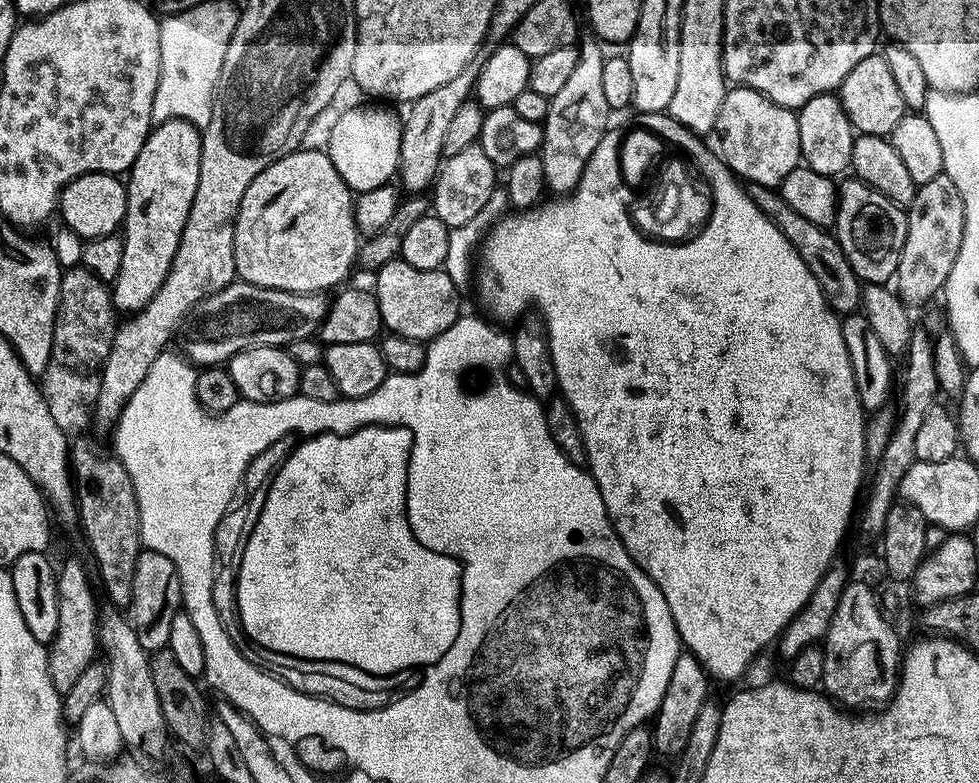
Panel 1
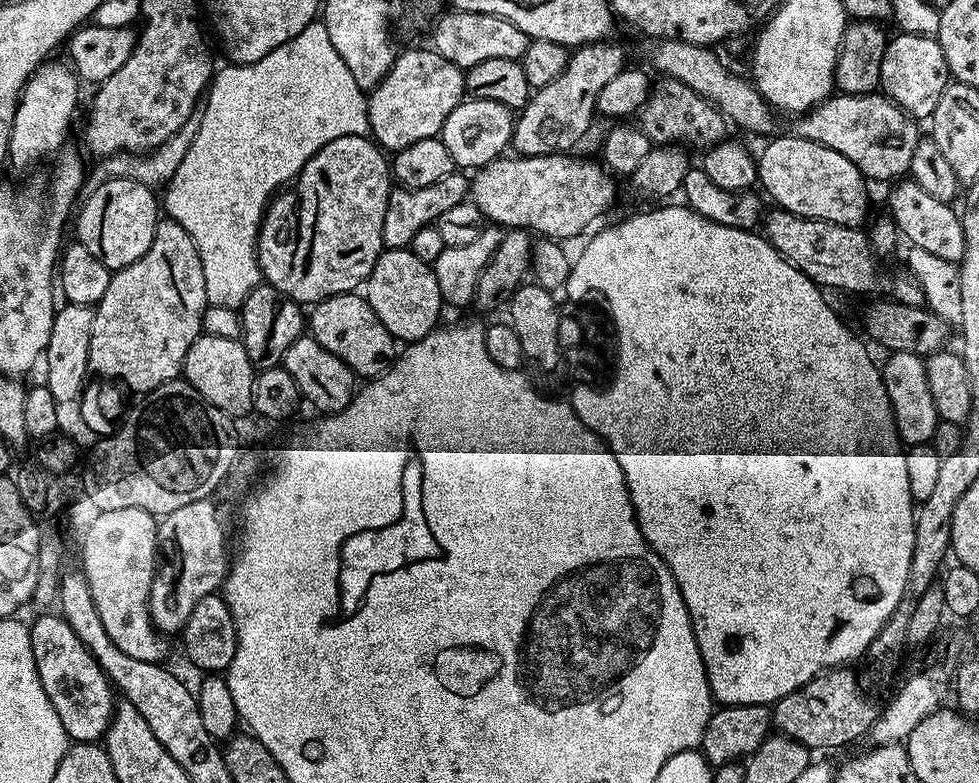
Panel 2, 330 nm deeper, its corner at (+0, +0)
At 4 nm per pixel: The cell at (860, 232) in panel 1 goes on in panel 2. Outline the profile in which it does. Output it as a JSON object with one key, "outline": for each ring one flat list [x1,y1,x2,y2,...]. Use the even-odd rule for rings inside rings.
{"outline":[[796,136,796,211,793,214,861,227,869,219,867,186,866,177,850,158,838,154,838,150]]}

